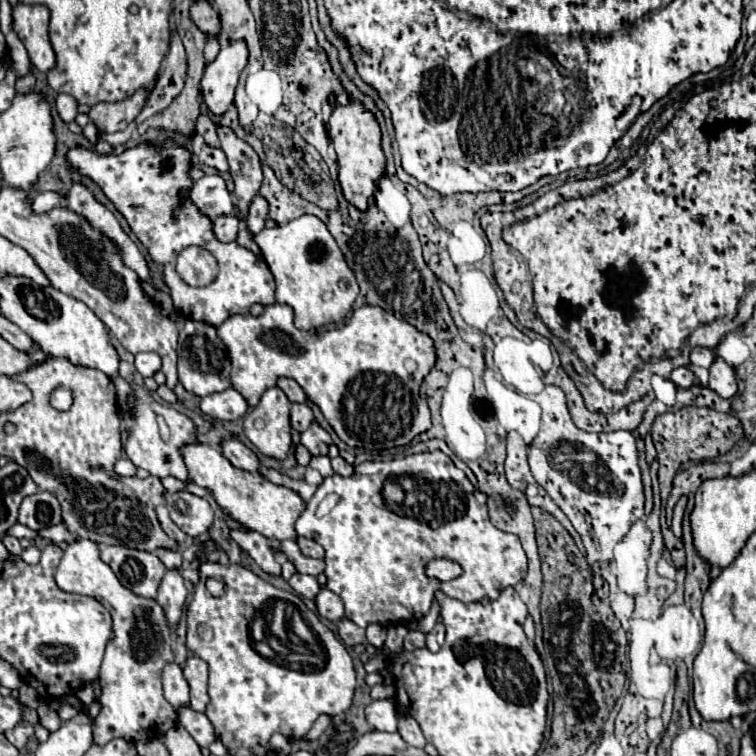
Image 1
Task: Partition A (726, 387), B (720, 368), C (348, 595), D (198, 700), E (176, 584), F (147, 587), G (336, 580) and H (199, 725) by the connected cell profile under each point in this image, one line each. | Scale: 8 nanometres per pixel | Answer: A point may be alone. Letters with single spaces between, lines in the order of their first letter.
A B
C G
D
E
F
H

